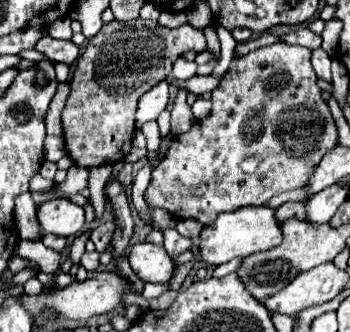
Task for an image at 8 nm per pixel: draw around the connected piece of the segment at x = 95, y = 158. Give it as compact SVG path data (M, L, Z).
M144 19L126 23L112 21L104 25L98 35L88 41L84 55L80 55L76 63L76 71L70 81L72 89L62 111L66 155L80 167L72 165L68 169L66 181L58 183L54 191L68 191L68 195L76 195L88 189L90 167L122 161L132 147L132 135L136 129L134 113L142 93L166 79L174 61L182 53L200 53L204 49L206 37L200 29L192 29L192 25L166 29L154 21Z

